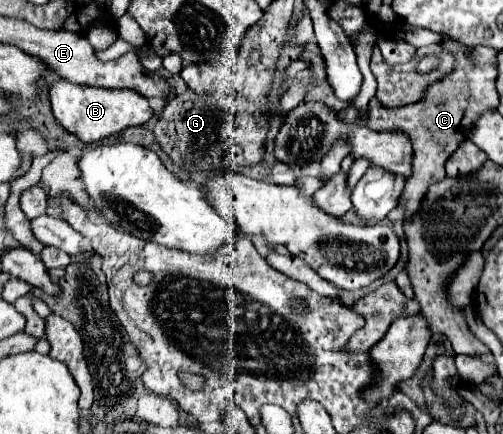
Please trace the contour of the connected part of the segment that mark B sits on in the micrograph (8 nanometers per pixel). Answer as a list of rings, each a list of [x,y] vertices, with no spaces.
[[[54,78],[48,84],[48,88],[50,88],[50,104],[54,118],[68,132],[76,134],[84,144],[108,138],[128,126],[146,124],[154,116],[154,110],[150,108],[148,100],[134,90],[106,90],[96,86],[80,86],[64,78]]]

